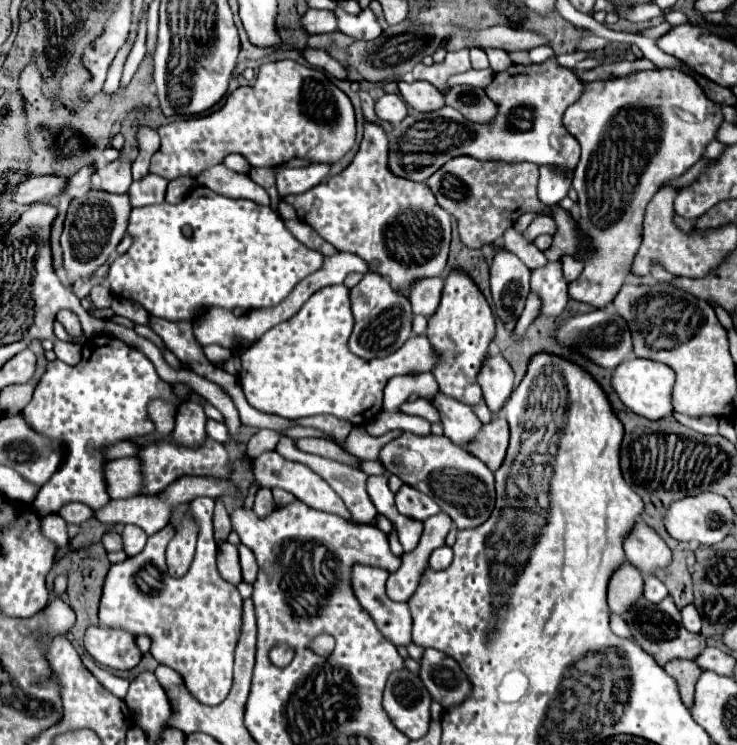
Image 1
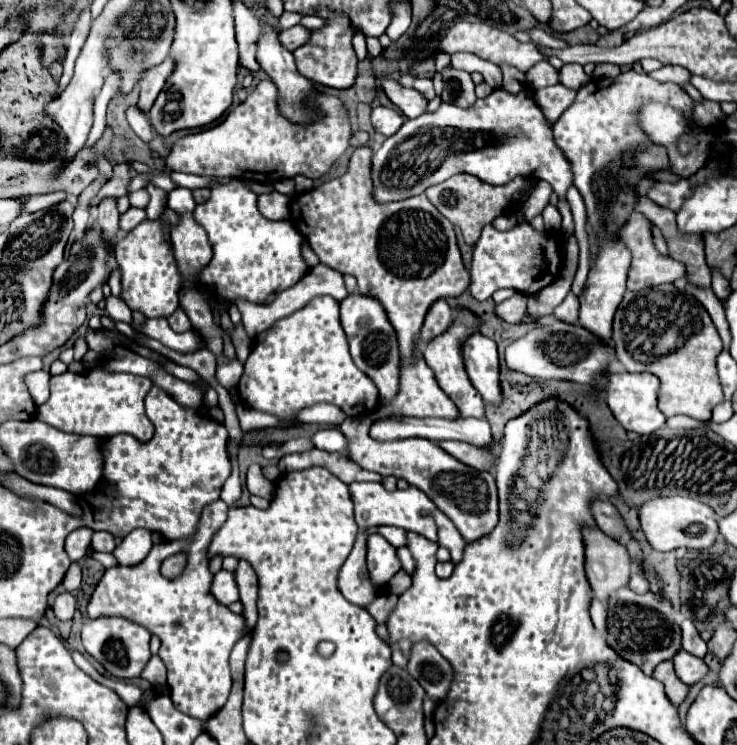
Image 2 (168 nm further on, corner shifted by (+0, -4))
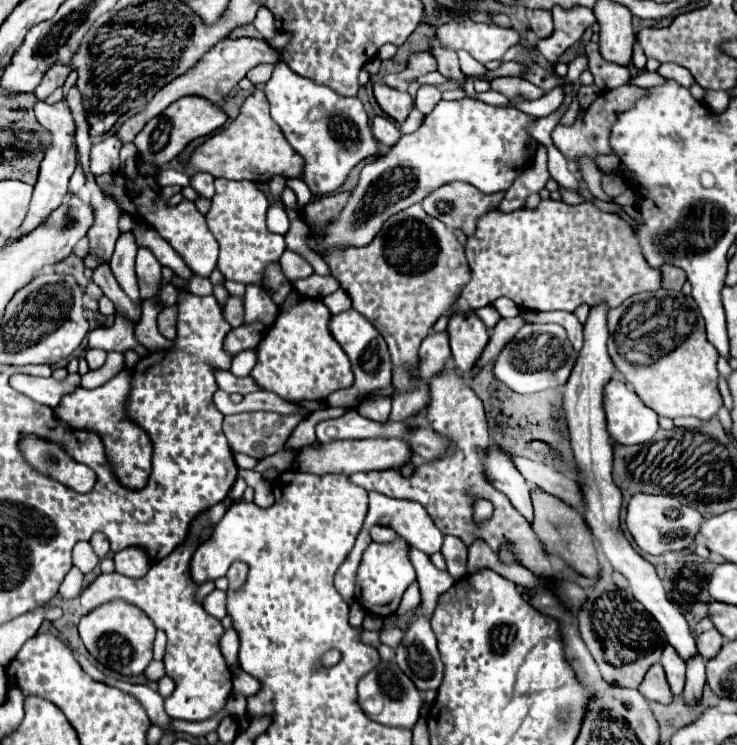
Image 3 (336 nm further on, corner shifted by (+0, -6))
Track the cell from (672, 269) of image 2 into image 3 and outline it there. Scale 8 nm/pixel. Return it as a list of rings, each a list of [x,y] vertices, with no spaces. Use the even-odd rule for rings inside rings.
[[[542,201],[536,209],[520,209],[520,211],[514,211],[514,213],[502,213],[502,211],[490,211],[488,215],[482,215],[478,219],[478,227],[476,227],[476,233],[472,237],[468,237],[468,243],[466,243],[466,259],[470,263],[470,269],[472,269],[472,279],[470,283],[464,287],[464,293],[462,297],[468,301],[468,305],[472,309],[480,309],[480,307],[486,307],[486,305],[492,305],[498,297],[510,297],[520,309],[532,309],[532,311],[554,311],[554,309],[562,309],[562,311],[574,311],[580,303],[588,303],[590,307],[600,303],[600,301],[608,301],[610,307],[618,307],[624,299],[632,297],[634,293],[644,293],[644,291],[656,291],[660,289],[662,285],[662,273],[660,269],[654,269],[648,265],[644,253],[642,253],[642,247],[640,247],[640,241],[636,237],[636,233],[632,231],[632,225],[616,215],[616,213],[604,213],[600,211],[592,201],[584,201],[580,205],[566,205],[562,201]]]

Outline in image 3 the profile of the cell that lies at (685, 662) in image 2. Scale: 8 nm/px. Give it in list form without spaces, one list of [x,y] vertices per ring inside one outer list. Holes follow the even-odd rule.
[[[664,647],[664,655],[662,661],[664,671],[666,671],[666,679],[670,683],[670,689],[674,695],[680,695],[684,689],[684,681],[686,681],[686,663],[684,659],[676,653],[676,649],[672,647]]]

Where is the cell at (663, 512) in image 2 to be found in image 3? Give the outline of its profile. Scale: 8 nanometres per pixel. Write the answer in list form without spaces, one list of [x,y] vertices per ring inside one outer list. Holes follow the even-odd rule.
[[[636,493],[630,499],[628,513],[626,513],[628,531],[632,533],[638,547],[650,555],[662,555],[666,551],[680,551],[680,549],[690,547],[700,531],[702,521],[704,521],[704,517],[696,509],[682,505],[678,499],[674,499],[670,495]]]

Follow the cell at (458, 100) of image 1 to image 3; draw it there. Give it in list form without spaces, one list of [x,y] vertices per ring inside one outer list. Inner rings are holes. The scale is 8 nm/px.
[[[434,39],[430,45],[430,51],[436,55],[438,59],[438,71],[446,77],[446,81],[450,81],[452,85],[456,85],[458,89],[464,89],[468,77],[462,73],[460,63],[458,63],[458,55],[452,51],[446,51],[440,47],[440,43]]]

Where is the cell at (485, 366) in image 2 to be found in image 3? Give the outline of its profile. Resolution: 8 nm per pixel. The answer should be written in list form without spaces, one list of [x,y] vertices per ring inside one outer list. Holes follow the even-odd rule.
[[[456,311],[448,321],[448,337],[456,367],[462,373],[472,373],[482,351],[488,345],[486,325],[474,315],[474,311]]]

